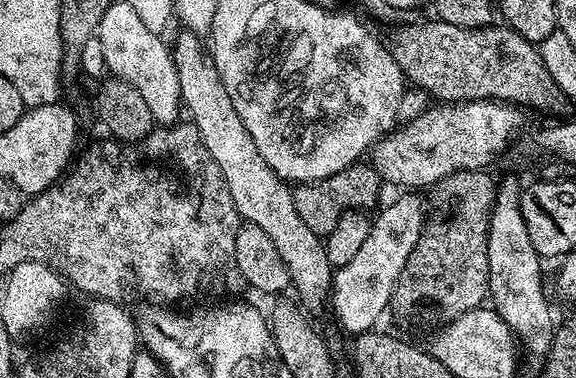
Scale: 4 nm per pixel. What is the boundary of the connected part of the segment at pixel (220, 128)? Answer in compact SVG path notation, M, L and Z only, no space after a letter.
M180 32L170 46L170 52L176 65L180 99L186 116L191 116L188 117L190 124L197 127L209 155L213 155L217 167L221 167L221 175L229 187L229 195L233 195L240 218L248 225L261 227L261 231L273 239L273 247L277 247L277 255L281 255L281 263L285 263L291 276L291 285L299 292L298 300L308 310L319 309L322 305L324 308L333 280L333 267L325 255L324 238L305 227L301 215L297 215L292 186L282 181L273 167L261 159L253 135L245 131L245 123L241 123L241 115L237 115L237 107L233 107L233 99L229 99L225 91L225 83L221 83L221 75L204 38L197 33Z

